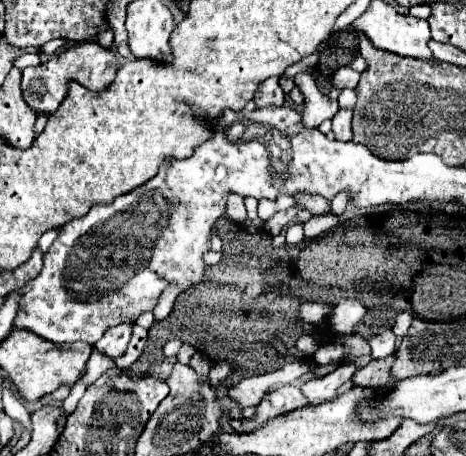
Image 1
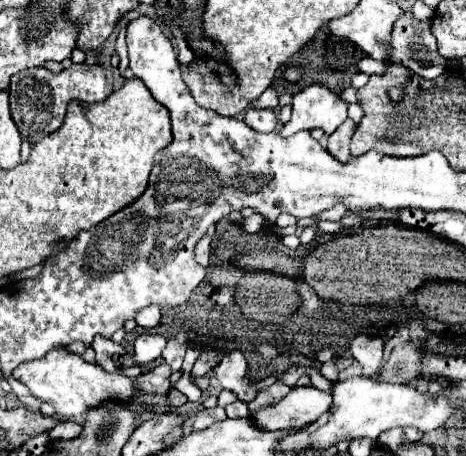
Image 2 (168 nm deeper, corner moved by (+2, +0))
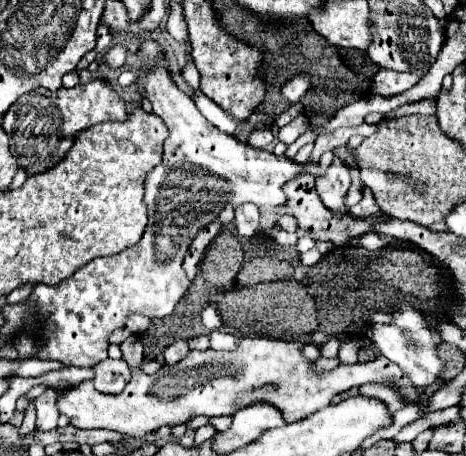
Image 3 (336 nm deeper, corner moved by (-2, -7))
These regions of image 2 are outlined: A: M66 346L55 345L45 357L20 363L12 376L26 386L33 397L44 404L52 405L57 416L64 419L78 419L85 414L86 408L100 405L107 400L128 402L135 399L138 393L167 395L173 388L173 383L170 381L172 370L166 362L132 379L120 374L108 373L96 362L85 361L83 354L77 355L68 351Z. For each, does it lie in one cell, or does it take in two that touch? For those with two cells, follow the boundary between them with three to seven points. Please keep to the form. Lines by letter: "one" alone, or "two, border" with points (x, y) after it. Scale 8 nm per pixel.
A: one

